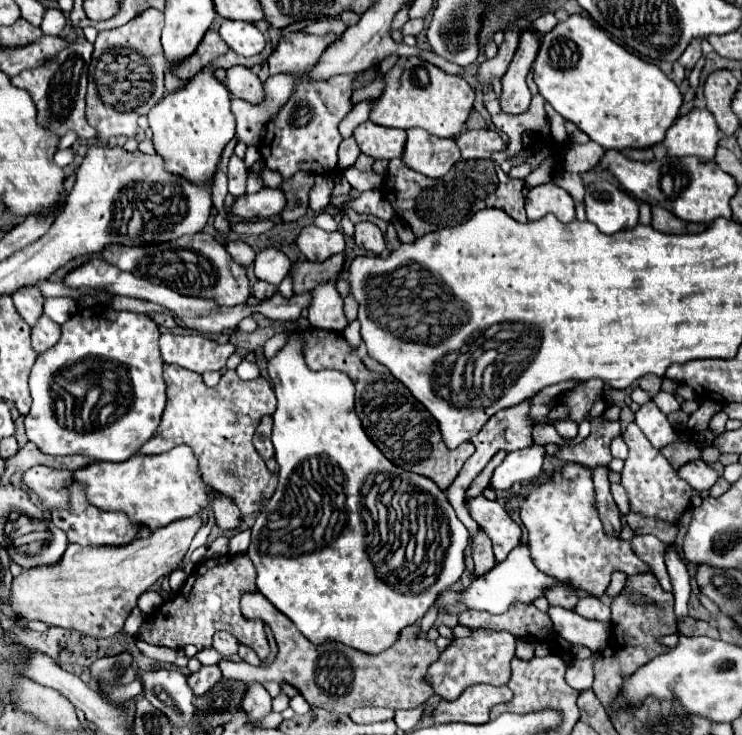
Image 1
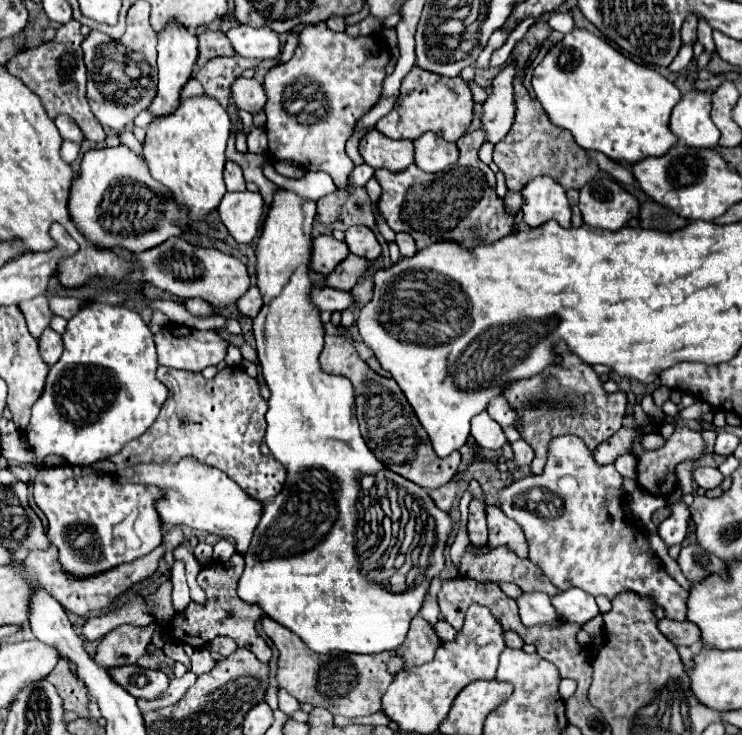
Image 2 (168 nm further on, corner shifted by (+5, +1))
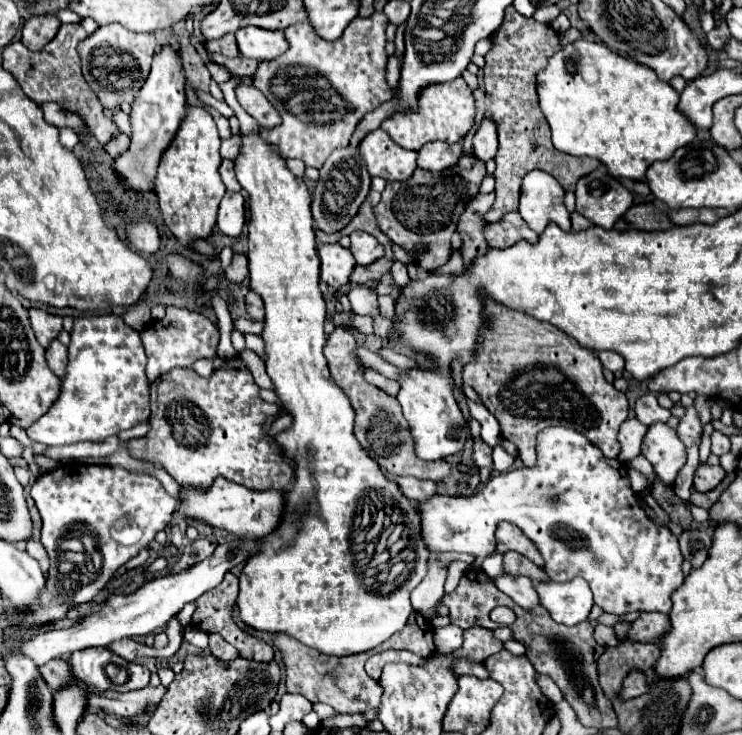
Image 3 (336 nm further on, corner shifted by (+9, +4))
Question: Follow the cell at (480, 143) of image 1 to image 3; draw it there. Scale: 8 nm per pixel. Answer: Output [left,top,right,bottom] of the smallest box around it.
[374,155,486,271]

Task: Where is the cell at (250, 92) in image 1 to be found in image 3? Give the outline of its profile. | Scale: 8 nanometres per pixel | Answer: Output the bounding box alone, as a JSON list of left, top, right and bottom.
[236,85,282,129]

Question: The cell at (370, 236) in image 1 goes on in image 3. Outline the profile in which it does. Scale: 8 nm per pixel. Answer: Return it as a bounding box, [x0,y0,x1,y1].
[350,231,384,267]

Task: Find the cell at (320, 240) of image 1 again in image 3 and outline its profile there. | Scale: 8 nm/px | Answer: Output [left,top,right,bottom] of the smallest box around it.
[318,245,356,289]

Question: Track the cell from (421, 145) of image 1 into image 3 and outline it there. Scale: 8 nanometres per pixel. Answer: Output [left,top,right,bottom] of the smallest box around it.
[418,141,462,171]

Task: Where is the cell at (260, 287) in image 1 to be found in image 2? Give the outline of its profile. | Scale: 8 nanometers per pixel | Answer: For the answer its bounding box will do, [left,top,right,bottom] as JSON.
[236,286,262,318]

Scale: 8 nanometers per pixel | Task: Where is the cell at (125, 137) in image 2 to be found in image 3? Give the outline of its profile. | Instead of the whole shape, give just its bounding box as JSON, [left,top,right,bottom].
[4,25,118,145]

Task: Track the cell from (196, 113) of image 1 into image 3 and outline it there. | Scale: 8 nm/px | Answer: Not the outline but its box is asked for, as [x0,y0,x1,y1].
[156,107,226,247]

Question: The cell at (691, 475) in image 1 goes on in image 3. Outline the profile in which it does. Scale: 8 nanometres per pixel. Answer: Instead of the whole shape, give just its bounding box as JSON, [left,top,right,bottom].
[694,465,726,493]

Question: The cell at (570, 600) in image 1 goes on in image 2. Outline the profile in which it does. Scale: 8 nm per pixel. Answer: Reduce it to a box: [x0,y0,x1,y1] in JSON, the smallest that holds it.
[458,544,560,596]

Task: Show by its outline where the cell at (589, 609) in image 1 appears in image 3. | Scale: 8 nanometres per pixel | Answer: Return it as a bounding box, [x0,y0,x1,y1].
[536,577,594,625]

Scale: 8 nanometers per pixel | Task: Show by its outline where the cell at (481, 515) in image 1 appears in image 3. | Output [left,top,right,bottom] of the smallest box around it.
[496,523,544,569]

